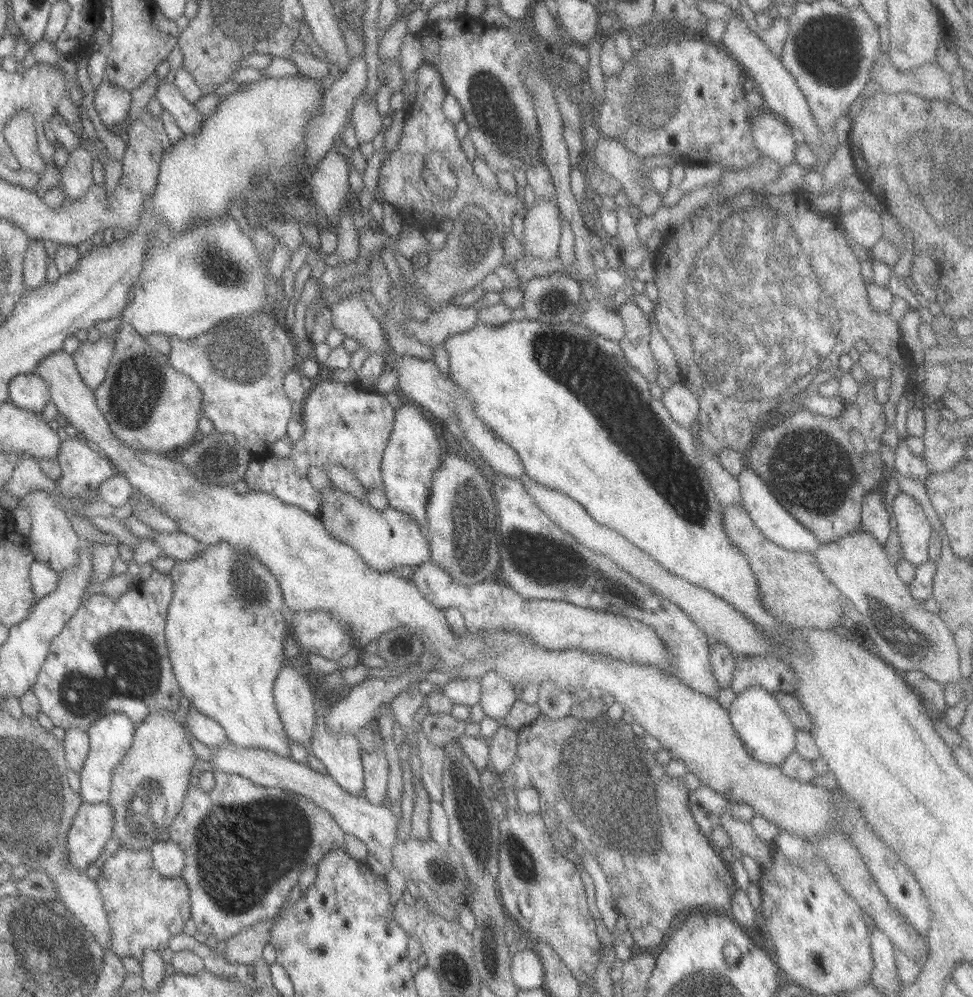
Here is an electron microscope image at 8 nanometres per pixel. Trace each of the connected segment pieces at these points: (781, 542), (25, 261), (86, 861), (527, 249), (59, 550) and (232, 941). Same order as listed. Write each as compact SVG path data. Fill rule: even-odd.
M744 467L736 476L740 504L748 512L751 522L755 528L759 530L761 536L765 540L769 540L772 544L793 550L793 552L813 552L815 548L819 548L819 542L815 540L815 536L811 532L807 532L807 528L803 528L802 524L797 522L779 503L778 500L771 494L766 484L755 474Z
M29 240L22 258L22 283L25 289L37 288L46 282L43 241Z
M81 801L74 818L71 819L64 840L66 862L73 869L84 872L103 853L103 846L112 833L112 814L106 802L89 804Z
M535 200L523 214L521 240L524 254L540 258L542 261L554 260L557 255L560 227L555 200Z
M29 491L23 498L18 499L18 502L17 505L23 506L29 516L29 536L26 537L26 542L34 560L46 564L57 574L74 567L84 540L76 536L65 510L43 491Z
M273 920L261 921L225 939L223 960L230 965L246 965L261 959L263 947L269 942L271 924Z

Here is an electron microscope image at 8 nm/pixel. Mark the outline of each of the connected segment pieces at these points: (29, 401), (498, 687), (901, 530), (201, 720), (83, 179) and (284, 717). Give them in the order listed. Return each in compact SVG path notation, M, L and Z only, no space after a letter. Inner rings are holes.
M33 371L11 378L7 395L10 404L33 413L41 412L49 401L45 381Z
M491 671L483 673L479 684L480 699L478 704L482 708L483 716L495 719L495 722L501 725L502 718L505 718L511 705L517 700L517 694L513 693L513 688L501 675Z
M899 490L895 496L889 496L888 503L903 559L914 567L923 564L928 559L927 546L932 529L920 504Z
M189 709L181 715L188 734L205 746L216 747L226 741L223 729L210 718Z
M79 143L73 150L68 151L67 160L58 171L61 182L59 186L63 190L65 199L78 200L86 194L92 184L91 162L93 161L95 160Z
M287 661L279 670L272 686L272 697L281 726L286 732L291 744L301 744L308 748L314 731L316 697L307 684L306 676L302 674L294 661Z

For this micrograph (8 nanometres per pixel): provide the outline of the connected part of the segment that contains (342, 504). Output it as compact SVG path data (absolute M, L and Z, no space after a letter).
M330 486L319 491L319 506L316 516L333 539L352 548L369 568L377 572L397 571L402 566L415 567L429 559L427 540L422 534L422 528L415 525L408 516L387 507L383 510L371 508L368 502L357 500L341 490L332 491Z

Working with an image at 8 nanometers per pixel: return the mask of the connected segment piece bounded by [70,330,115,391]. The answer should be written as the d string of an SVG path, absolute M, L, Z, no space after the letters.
M115 330L100 334L95 342L81 341L70 354L79 378L93 391L101 384L109 366L114 351L114 333Z

